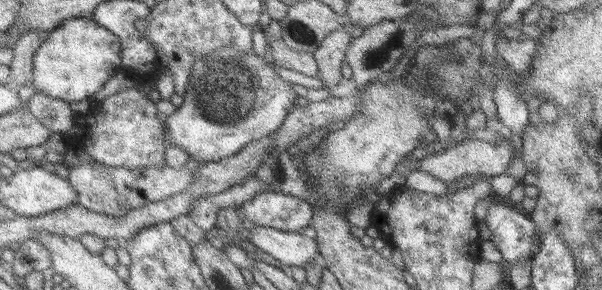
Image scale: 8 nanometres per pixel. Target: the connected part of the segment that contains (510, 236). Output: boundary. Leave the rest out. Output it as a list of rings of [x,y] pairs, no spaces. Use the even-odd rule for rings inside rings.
[[[494,196],[487,198],[491,200],[488,202],[485,223],[492,232],[491,242],[504,261],[514,265],[525,259],[533,259],[541,242],[537,238],[536,224],[528,214],[496,204],[497,198]]]

